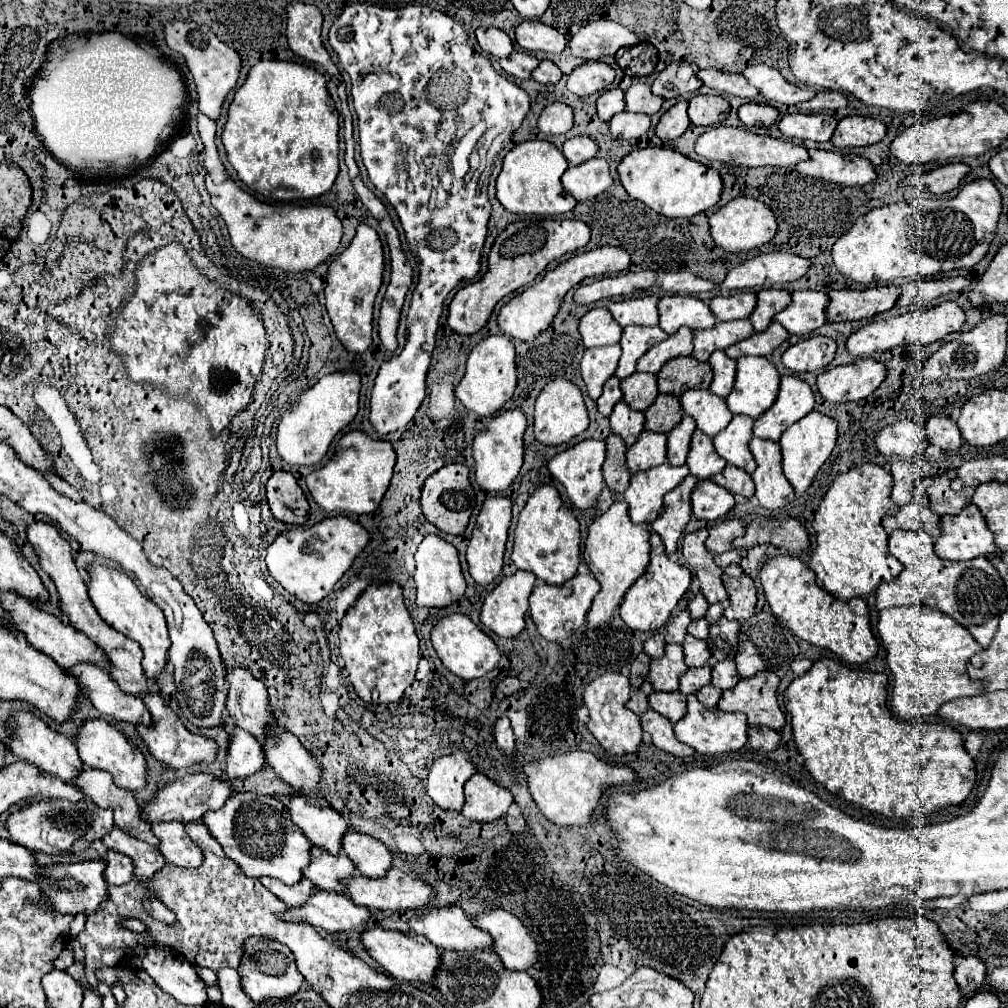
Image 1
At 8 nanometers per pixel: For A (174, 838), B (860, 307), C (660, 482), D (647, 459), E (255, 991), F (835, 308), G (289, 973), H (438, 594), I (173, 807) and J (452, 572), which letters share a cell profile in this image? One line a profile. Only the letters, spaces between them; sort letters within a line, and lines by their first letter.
A
B F
C
D
E G
H J
I

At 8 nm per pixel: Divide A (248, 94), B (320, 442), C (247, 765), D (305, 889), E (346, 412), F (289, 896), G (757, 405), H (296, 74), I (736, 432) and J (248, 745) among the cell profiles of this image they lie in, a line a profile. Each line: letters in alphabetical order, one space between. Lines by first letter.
A H
B E
C J
D F
G
I

